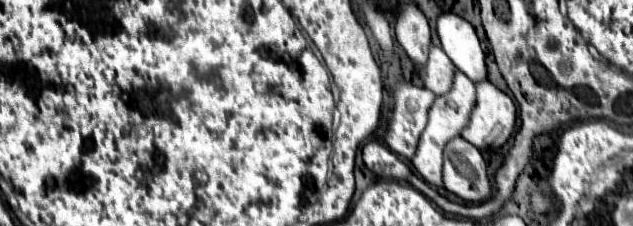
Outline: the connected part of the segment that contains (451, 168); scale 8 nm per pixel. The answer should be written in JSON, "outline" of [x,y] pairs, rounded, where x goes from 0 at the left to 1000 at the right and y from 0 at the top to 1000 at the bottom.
{"outline":[[[730,602],[714,611],[701,655],[701,832],[736,894],[761,894],[774,867],[774,796],[758,664]]]}

